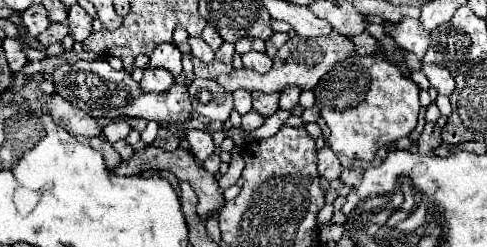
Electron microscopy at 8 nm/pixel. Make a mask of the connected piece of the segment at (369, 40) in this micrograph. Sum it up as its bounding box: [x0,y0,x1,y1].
[350,33,380,55]

